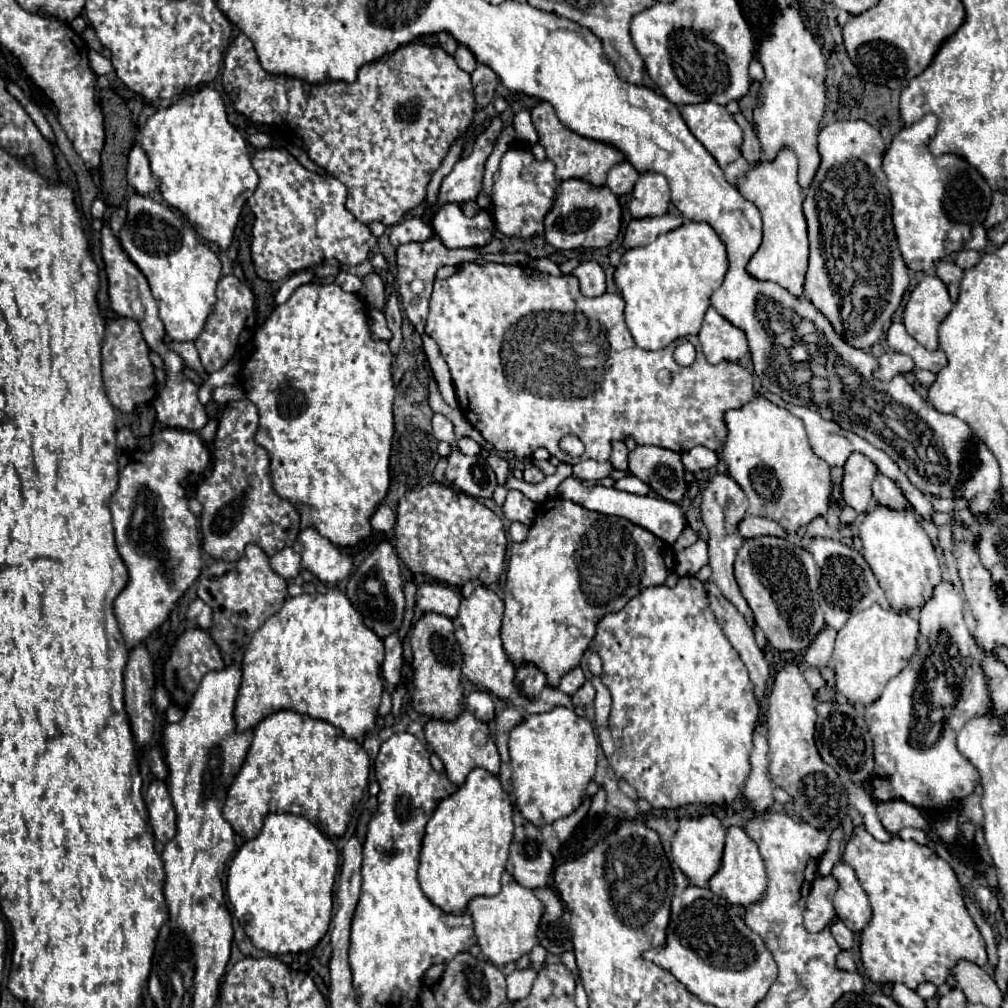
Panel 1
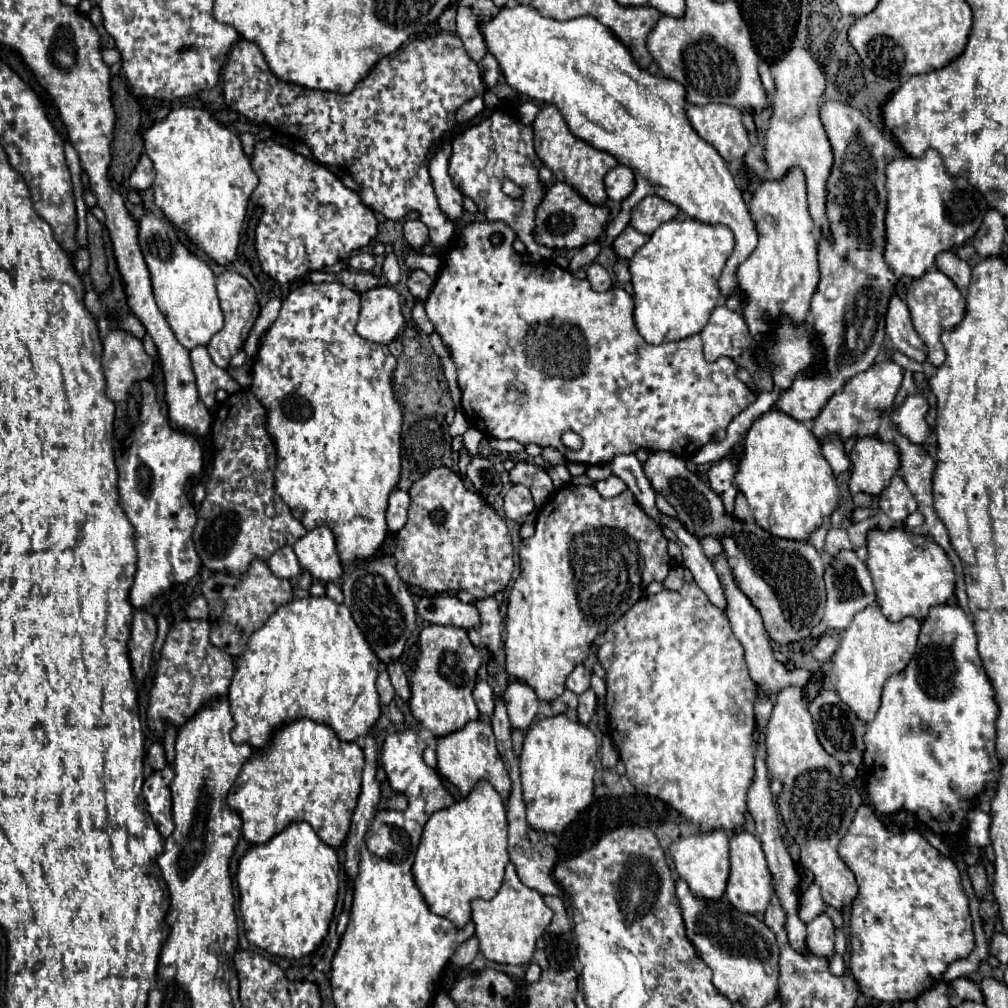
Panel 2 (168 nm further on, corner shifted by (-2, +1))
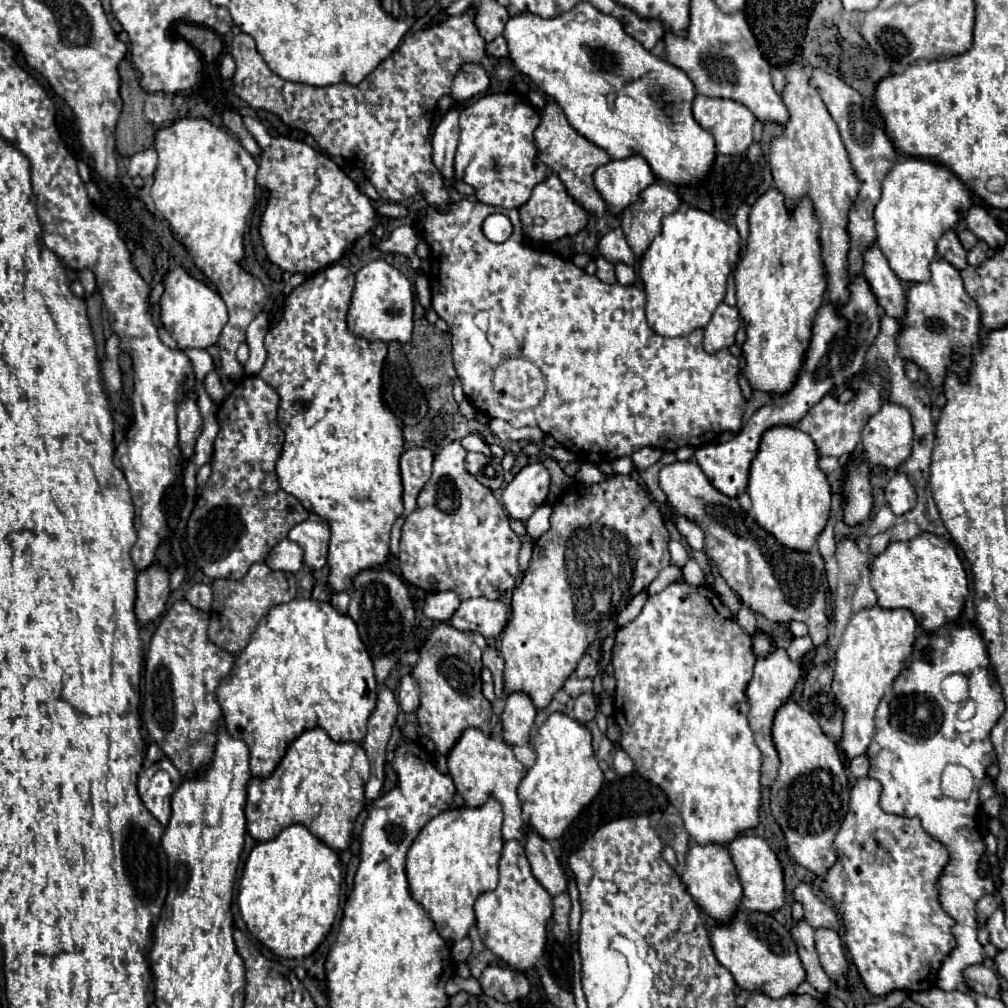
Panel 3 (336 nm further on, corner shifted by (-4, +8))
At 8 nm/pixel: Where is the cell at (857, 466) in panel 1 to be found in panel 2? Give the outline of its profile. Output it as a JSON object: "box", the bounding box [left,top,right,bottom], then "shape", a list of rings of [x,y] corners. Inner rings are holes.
{"box":[850,436,900,496],"shape":[[[876,436],[858,438],[850,454],[852,476],[850,492],[868,492],[878,496],[900,468],[898,448],[892,442],[882,442]]]}

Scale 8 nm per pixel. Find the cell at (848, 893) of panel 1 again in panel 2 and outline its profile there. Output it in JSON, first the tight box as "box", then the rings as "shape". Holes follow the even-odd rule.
{"box":[764,686,858,910],"shape":[[[788,686],[776,696],[764,736],[768,772],[772,778],[784,784],[776,804],[778,810],[782,808],[786,834],[800,846],[798,864],[814,874],[814,882],[820,886],[822,898],[830,906],[848,910],[854,896],[858,894],[858,886],[854,874],[842,862],[836,848],[854,818],[854,810],[850,806],[848,788],[842,780],[842,764],[828,756],[828,752],[824,752],[822,744],[818,742],[808,704],[802,698],[802,688]]]}

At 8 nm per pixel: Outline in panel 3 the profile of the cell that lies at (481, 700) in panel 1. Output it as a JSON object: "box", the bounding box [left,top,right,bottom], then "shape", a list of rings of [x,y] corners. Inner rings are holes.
{"box":[482,669,494,703],"shape":[[[482,669],[482,693],[490,703],[494,701],[494,683],[492,683],[492,675],[488,669]]]}

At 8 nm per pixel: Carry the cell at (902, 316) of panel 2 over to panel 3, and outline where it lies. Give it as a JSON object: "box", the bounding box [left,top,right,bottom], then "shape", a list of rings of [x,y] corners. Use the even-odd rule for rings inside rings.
{"box":[864,245,906,321],"shape":[[[876,245],[864,253],[864,277],[868,279],[874,295],[878,297],[884,313],[900,321],[906,311],[906,295],[900,279],[890,269],[886,257]]]}

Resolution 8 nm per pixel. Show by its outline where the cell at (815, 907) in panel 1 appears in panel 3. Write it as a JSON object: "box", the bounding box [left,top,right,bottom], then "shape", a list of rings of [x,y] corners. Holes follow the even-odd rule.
{"box":[814,927,848,985],"shape":[[[820,927],[814,933],[814,941],[816,941],[816,951],[820,955],[820,965],[822,969],[838,981],[838,985],[846,985],[846,973],[848,973],[848,963],[844,959],[842,953],[842,941],[840,935],[832,929]]]}

